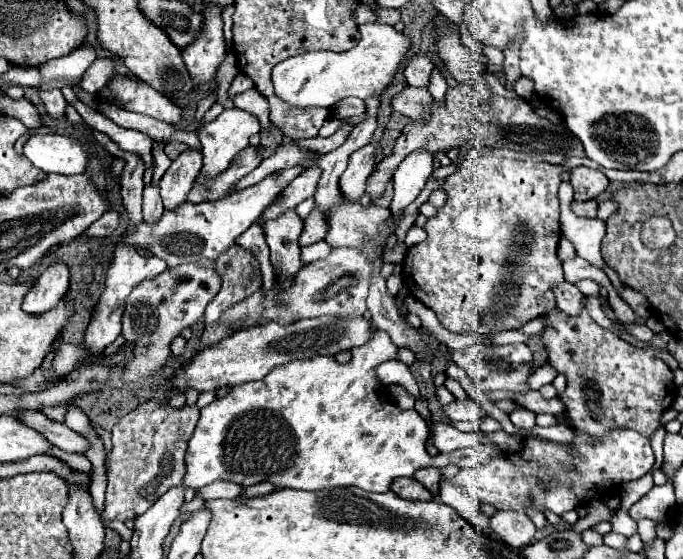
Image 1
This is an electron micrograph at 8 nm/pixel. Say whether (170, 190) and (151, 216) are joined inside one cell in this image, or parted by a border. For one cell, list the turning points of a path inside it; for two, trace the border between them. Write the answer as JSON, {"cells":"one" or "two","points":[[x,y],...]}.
{"cells":"two","points":[[158,187],[163,202],[163,207],[166,210]]}

